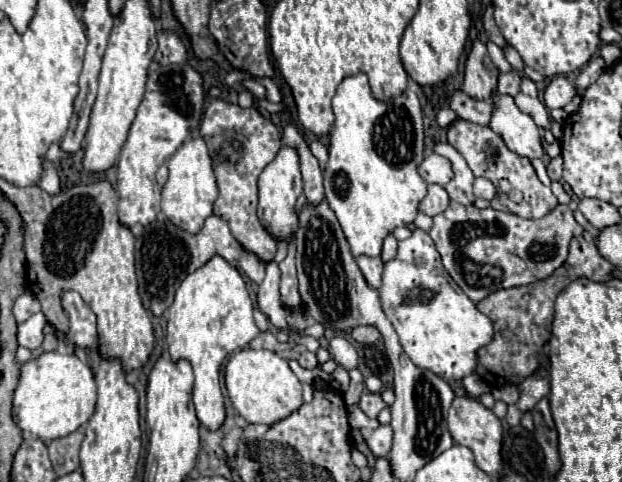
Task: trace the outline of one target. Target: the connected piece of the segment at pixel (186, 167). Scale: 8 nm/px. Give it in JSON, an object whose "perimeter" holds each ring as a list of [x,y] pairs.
{"perimeter":[[[193,138],[187,140],[169,160],[169,178],[167,184],[163,186],[163,196],[161,196],[161,210],[167,216],[169,222],[181,226],[187,232],[199,232],[205,218],[213,214],[213,202],[217,198],[217,184],[215,184],[215,174],[211,166],[211,156],[209,150],[203,142],[203,138]]]}

